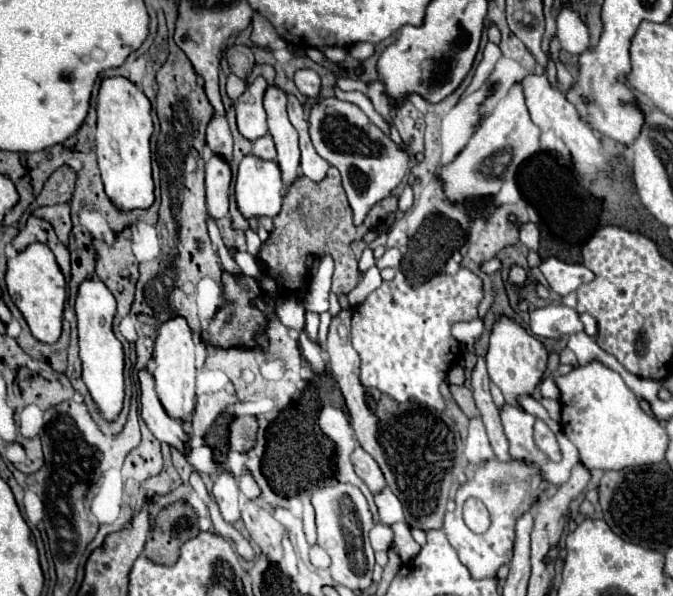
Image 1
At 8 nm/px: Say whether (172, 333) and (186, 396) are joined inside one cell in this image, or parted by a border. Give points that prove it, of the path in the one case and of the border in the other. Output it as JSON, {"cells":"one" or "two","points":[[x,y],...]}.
{"cells":"one","points":[[182,364]]}

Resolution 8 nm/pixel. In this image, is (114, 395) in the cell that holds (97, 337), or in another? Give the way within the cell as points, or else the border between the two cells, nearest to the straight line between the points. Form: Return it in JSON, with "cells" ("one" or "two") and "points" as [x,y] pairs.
{"cells":"one","points":[[101,366]]}

